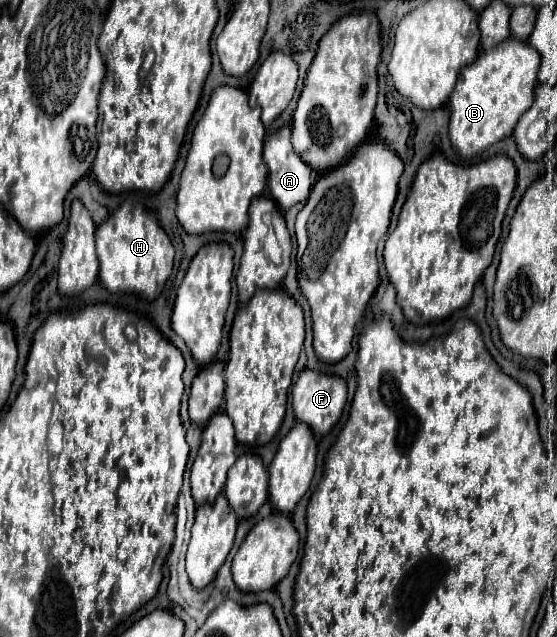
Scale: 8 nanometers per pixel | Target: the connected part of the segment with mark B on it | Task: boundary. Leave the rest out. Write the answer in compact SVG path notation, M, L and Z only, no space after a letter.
M513 37L503 41L501 47L481 51L475 63L461 71L449 99L449 139L459 157L473 157L513 133L519 117L533 103L537 69L539 55L535 55L535 51L531 51L525 41Z

